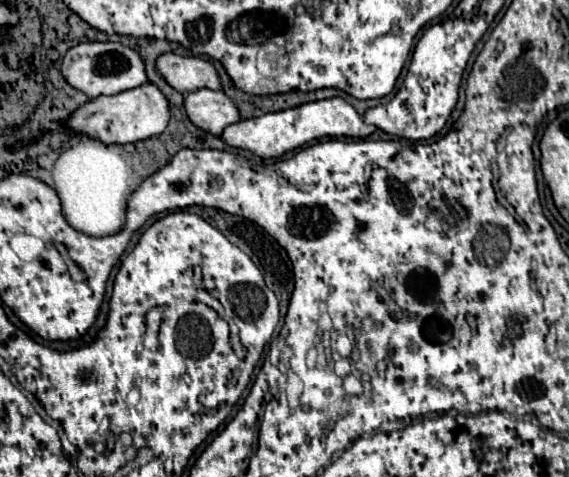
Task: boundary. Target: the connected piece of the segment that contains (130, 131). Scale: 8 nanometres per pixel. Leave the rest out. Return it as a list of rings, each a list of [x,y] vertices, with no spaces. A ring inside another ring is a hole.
[[[144,83],[140,87],[116,93],[116,95],[100,95],[80,109],[74,111],[74,115],[68,119],[68,127],[78,133],[86,133],[102,143],[136,143],[142,139],[148,139],[152,135],[160,135],[170,121],[170,101],[166,95],[154,85]]]

